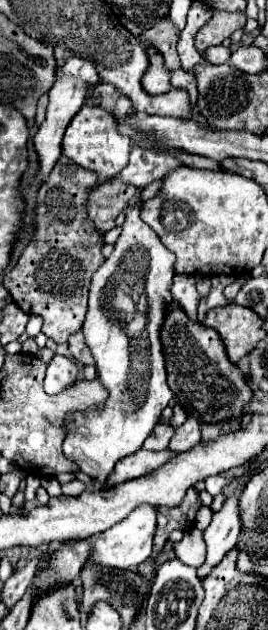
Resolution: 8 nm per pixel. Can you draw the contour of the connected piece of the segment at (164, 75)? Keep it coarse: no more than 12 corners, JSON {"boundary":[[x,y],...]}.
{"boundary":[[147,47],[151,67],[143,77],[143,87],[153,95],[171,87],[169,69],[155,49]]}

